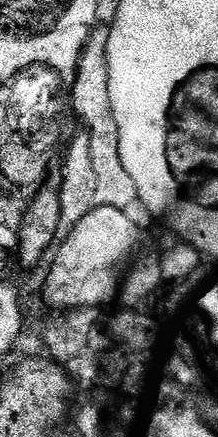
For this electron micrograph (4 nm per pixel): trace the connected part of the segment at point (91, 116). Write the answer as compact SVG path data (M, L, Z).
M95 26L90 32L86 48L78 62L78 71L72 80L72 111L82 118L84 134L88 137L88 149L92 155L92 173L96 175L96 197L103 207L120 209L137 227L149 229L156 223L155 216L140 201L136 184L128 177L124 161L120 161L120 137L116 129L116 117L112 113L112 97L108 93L108 41L110 28Z

